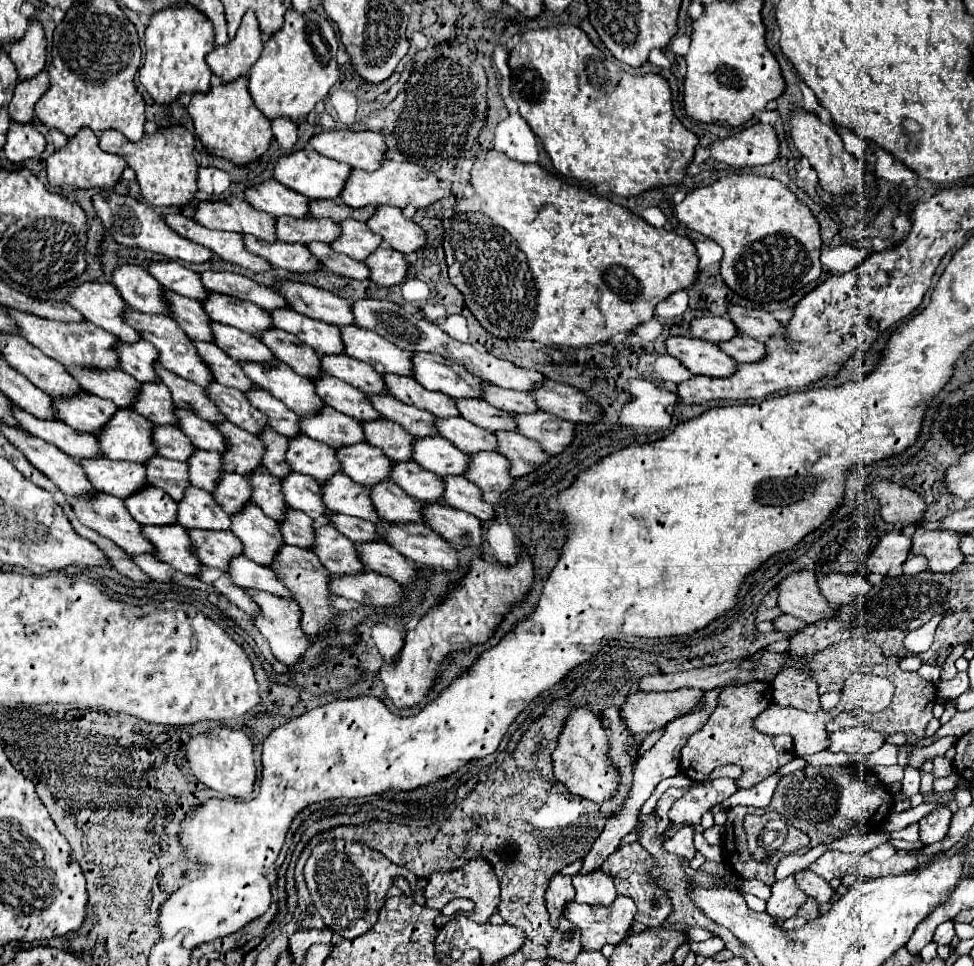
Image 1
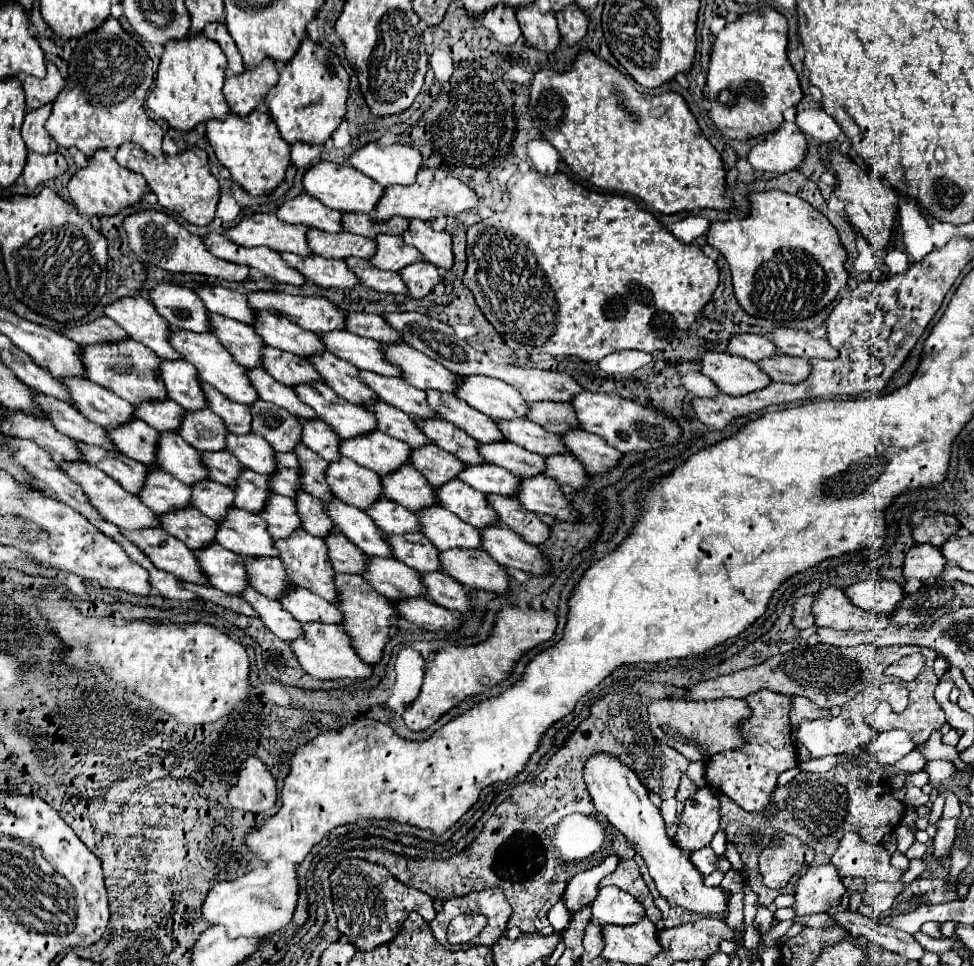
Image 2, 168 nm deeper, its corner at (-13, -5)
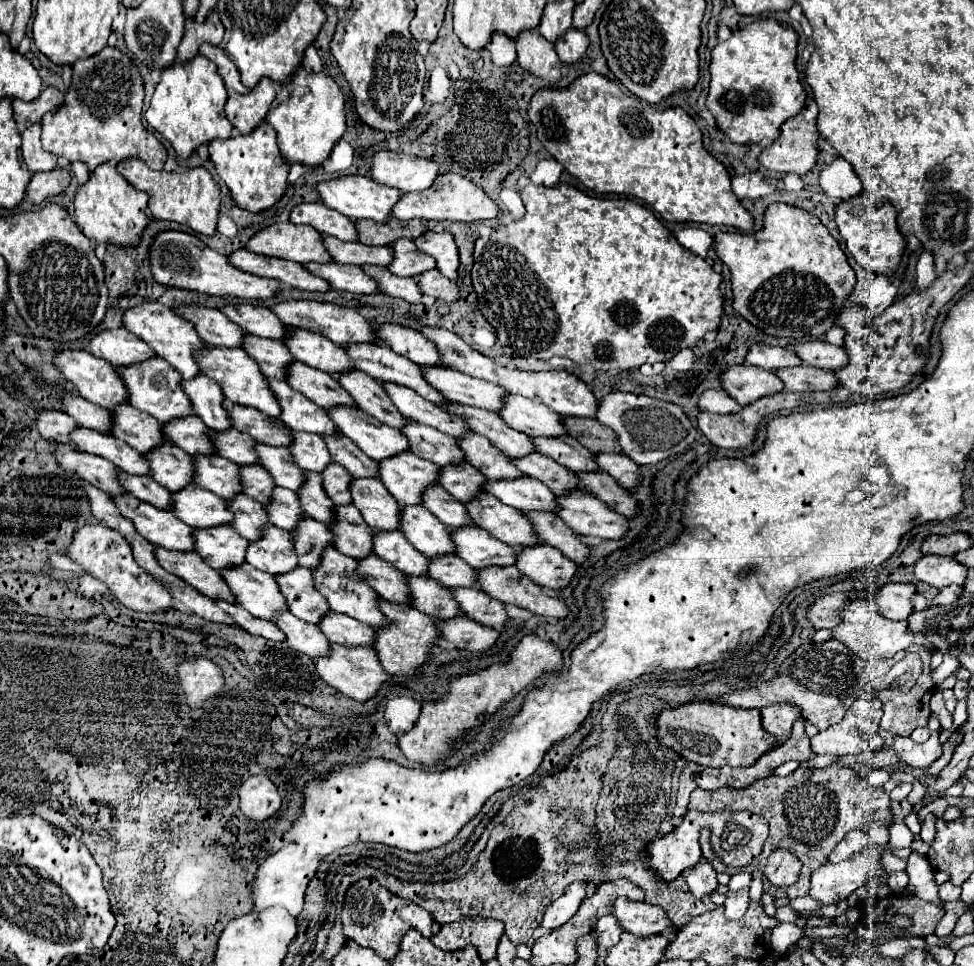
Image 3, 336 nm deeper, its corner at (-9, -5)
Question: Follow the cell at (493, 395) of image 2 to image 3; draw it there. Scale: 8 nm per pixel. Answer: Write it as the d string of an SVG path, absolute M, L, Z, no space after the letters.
M508 394L506 406L498 414L508 422L508 426L528 434L530 438L566 436L562 418L556 412L548 410L548 406L542 406L540 402L530 402L524 396Z

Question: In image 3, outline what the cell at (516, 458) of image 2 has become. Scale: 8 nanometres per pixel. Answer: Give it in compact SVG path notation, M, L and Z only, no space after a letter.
M538 452L530 454L528 458L518 458L514 462L526 476L544 482L558 496L564 496L570 490L576 490L580 486L580 478L576 472L568 470L566 466Z

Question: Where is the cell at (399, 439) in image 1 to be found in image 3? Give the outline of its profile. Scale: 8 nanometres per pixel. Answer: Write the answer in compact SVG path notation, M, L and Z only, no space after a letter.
M464 462L464 466L446 466L440 474L440 486L444 486L444 490L448 490L460 502L472 502L484 492L484 474L480 474L480 470L468 462Z

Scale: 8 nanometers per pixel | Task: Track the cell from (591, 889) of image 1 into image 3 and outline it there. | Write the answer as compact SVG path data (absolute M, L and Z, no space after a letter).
M618 898L612 914L620 920L624 930L640 938L662 934L666 928L672 928L666 910L646 902L628 902L628 898Z

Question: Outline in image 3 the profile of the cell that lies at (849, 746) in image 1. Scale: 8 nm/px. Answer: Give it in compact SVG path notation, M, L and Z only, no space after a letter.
M940 730L932 732L928 742L924 742L924 744L916 744L912 738L898 736L898 738L890 740L890 744L896 748L898 756L912 768L926 768L942 756L942 744L940 744L938 736L940 736Z

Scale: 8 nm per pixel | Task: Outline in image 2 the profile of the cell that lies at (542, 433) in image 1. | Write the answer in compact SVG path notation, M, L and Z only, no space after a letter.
M572 428L566 434L562 434L560 438L562 438L566 450L578 462L582 462L586 472L590 472L590 474L608 472L618 462L618 458L622 456L622 452L608 446L600 436L588 434L580 428Z

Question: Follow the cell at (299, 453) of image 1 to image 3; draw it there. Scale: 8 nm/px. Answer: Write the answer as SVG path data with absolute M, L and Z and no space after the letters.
M358 478L350 486L354 506L374 530L398 530L402 506L378 478Z

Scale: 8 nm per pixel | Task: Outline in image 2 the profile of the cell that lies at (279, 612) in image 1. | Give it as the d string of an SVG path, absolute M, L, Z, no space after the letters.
M304 622L302 624L302 636L288 642L292 652L296 654L300 666L306 674L318 678L318 680L334 680L334 678L368 678L370 666L364 664L358 654L354 654L352 644L348 642L348 636L344 630L340 630L338 624L326 624L326 622Z

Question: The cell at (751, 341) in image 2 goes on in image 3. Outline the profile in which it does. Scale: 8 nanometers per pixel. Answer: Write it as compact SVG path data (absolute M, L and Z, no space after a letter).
M752 344L748 354L746 354L746 364L776 372L778 368L792 368L792 366L800 366L802 360L786 348L774 348L774 346L766 346L766 344Z

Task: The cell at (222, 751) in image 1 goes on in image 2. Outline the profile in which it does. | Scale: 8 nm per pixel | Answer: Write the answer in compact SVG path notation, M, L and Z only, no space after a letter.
M248 754L238 772L238 782L228 790L228 802L234 808L248 812L266 812L276 802L276 786L272 774L266 770L264 762Z

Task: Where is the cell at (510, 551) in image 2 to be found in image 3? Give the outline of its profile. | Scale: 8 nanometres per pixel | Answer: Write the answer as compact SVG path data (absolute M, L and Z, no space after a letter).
M548 544L520 548L516 566L526 578L548 590L566 588L578 570L576 562Z

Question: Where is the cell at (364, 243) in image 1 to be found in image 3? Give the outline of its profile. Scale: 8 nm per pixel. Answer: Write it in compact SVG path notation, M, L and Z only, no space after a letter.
M402 238L400 242L394 242L392 248L396 254L396 262L392 262L388 270L396 276L418 276L436 268L436 260L430 254L420 252L412 240Z

